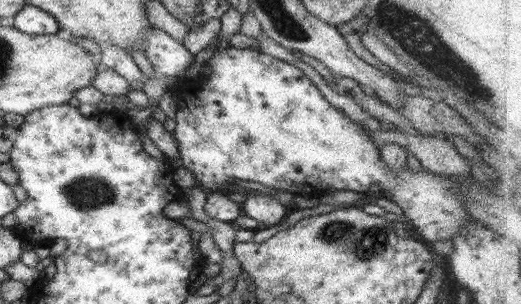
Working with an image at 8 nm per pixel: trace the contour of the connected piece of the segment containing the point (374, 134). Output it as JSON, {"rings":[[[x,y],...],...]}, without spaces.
{"rings":[[[398,129],[375,130],[369,132],[368,135],[379,148],[386,143],[401,144],[406,147],[409,154],[419,159],[423,169],[433,174],[449,177],[472,176],[467,159],[463,158],[457,152],[457,148],[444,137],[425,136],[421,133],[411,135],[400,132]]]}

